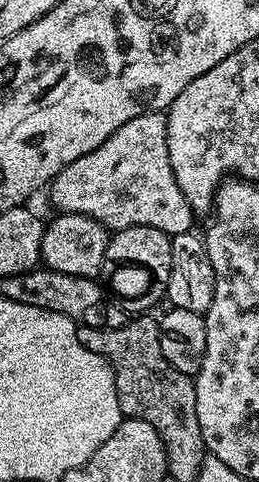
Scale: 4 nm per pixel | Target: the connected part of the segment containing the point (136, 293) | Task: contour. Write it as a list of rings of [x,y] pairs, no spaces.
[[[136,225],[126,229],[118,229],[110,236],[107,243],[107,255],[101,268],[100,280],[113,281],[117,277],[120,269],[138,269],[141,273],[149,276],[149,282],[145,286],[133,285],[129,297],[123,301],[123,308],[126,314],[141,315],[149,309],[157,300],[165,297],[167,279],[171,275],[171,243],[173,242],[170,234],[159,231],[159,227],[147,227],[146,225]]]

